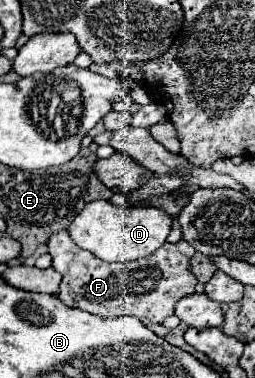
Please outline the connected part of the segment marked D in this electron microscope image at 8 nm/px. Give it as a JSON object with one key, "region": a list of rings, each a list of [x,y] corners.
{"region":[[[110,201],[88,203],[68,225],[68,235],[72,241],[106,263],[128,263],[148,257],[164,245],[170,231],[172,217],[168,217],[168,213],[160,213],[160,209],[120,209]]]}

